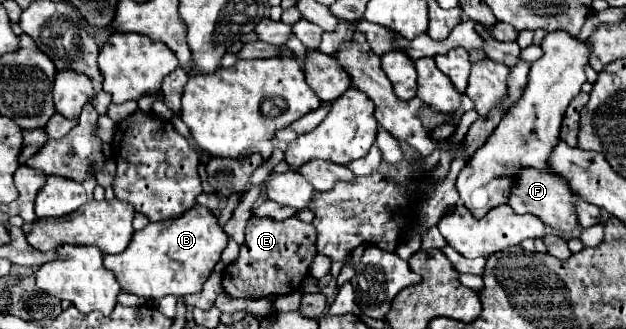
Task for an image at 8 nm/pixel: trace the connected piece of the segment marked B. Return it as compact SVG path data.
M195 205L177 219L149 223L145 229L135 231L123 253L105 257L105 267L115 273L125 293L145 299L161 299L165 295L185 297L201 291L225 245L227 235L217 225L217 217L207 207Z

